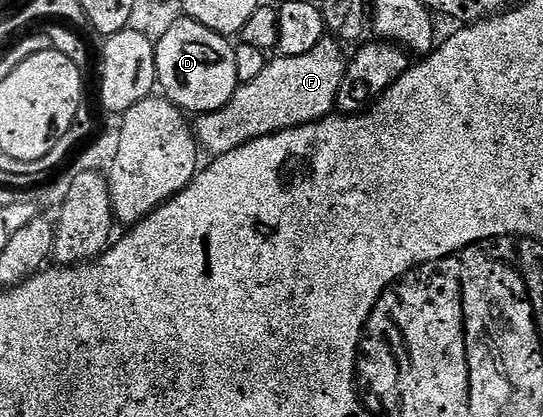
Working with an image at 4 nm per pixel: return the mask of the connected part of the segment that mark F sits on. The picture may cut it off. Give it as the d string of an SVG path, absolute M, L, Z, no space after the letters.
M325 39L318 43L318 47L314 47L314 51L306 51L306 55L298 55L297 57L277 56L275 59L269 60L267 67L262 71L262 75L258 75L258 79L254 79L250 83L240 85L223 109L203 114L197 120L200 122L195 122L194 132L203 152L205 154L212 153L208 155L229 153L259 137L265 137L283 129L293 129L311 121L320 121L329 116L335 110L338 87L344 81L346 57L340 54L340 49L342 49L340 41Z

